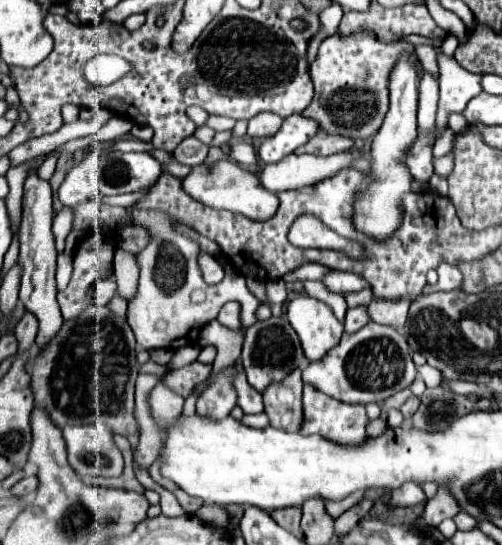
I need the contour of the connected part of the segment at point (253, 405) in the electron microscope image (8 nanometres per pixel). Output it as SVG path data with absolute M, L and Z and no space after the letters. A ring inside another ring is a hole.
M240 361L238 363L238 379L234 379L234 389L238 391L238 405L244 413L262 413L264 405L262 405L262 393L254 391L254 387L250 387L246 383L246 375L244 375L244 367Z

